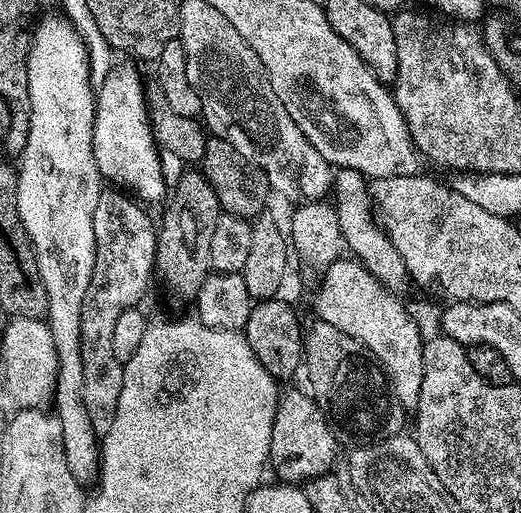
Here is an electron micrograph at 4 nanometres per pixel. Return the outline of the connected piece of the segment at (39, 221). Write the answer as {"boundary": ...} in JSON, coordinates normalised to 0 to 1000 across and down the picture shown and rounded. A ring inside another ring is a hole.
{"boundary":[[[125,31],[88,33],[81,43],[71,43],[61,64],[58,84],[58,105],[50,117],[54,123],[54,193],[58,195],[58,253],[54,255],[54,279],[46,287],[38,320],[33,324],[35,339],[35,409],[38,411],[38,435],[46,435],[46,450],[58,462],[58,472],[69,497],[69,513],[77,528],[77,544],[84,552],[84,567],[92,567],[92,606],[84,620],[90,637],[100,649],[100,669],[107,669],[107,692],[111,694],[111,749],[107,752],[107,782],[111,774],[111,797],[107,811],[119,823],[119,846],[123,848],[123,895],[131,895],[131,918],[146,926],[152,942],[179,940],[192,922],[192,852],[182,842],[179,825],[171,817],[169,793],[157,782],[157,756],[161,754],[161,713],[155,708],[155,637],[157,637],[157,593],[161,575],[169,567],[169,552],[177,544],[180,526],[180,507],[184,505],[184,458],[177,450],[177,427],[184,419],[184,396],[192,388],[200,366],[196,343],[188,337],[184,310],[180,308],[180,281],[177,279],[177,255],[180,253],[180,193],[182,175],[173,162],[171,107],[165,101],[165,88],[148,60],[140,43]]]}

